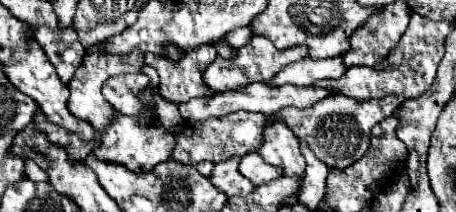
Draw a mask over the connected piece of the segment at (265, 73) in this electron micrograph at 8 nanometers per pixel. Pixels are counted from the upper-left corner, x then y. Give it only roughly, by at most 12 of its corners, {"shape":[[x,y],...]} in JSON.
{"shape":[[266,37],[216,57],[204,71],[214,91],[270,81],[306,57],[306,47],[278,51]]}

